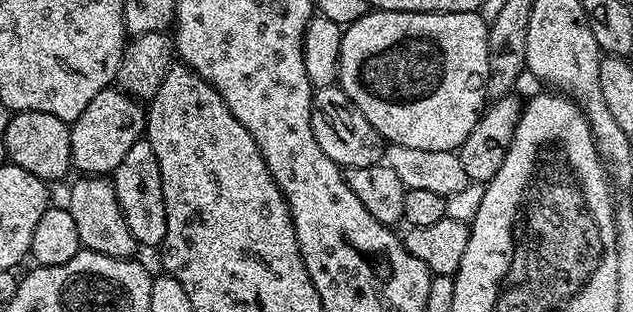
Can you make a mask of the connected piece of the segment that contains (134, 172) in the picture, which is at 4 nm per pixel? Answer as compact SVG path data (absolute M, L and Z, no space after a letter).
M137 141L133 148L129 148L129 152L125 152L125 160L117 164L113 181L115 195L125 216L125 224L129 224L129 232L133 232L136 243L140 247L162 247L167 223L165 196L161 184L161 168L157 168L157 156L153 156L153 148L147 141Z

